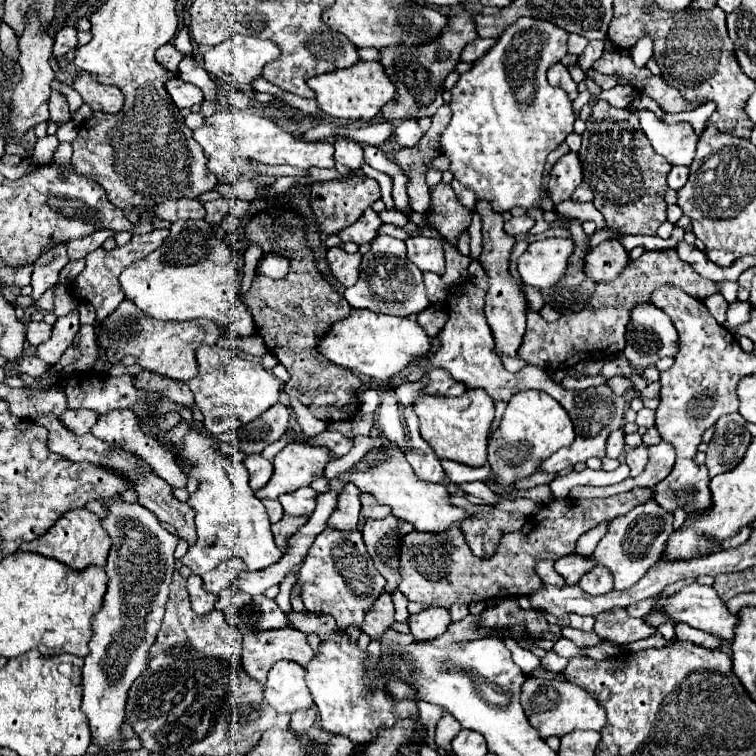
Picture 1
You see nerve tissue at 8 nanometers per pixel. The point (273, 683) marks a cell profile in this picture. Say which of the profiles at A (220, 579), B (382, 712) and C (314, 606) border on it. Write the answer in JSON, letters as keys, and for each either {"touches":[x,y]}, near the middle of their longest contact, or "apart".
{"A":"apart","B":{"touches":[308,687]},"C":"apart"}

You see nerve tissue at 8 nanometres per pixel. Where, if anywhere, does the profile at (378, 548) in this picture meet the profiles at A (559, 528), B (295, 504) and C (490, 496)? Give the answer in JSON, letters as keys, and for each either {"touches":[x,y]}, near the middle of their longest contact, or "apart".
{"A":{"touches":[399,557]},"B":"apart","C":"apart"}

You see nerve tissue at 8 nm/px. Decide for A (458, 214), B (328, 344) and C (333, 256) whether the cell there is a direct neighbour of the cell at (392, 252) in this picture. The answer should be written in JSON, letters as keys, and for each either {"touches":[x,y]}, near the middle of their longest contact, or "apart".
{"A":"apart","B":{"touches":[380,312]},"C":{"touches":[358,274]}}

